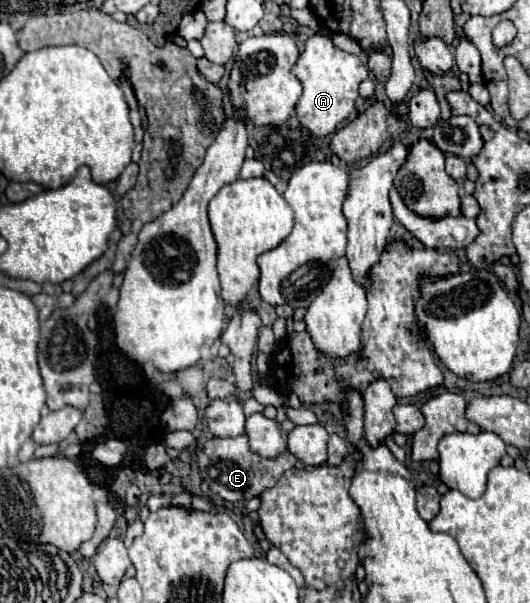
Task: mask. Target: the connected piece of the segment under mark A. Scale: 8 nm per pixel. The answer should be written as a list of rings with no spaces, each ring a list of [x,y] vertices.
[[[315,33],[307,39],[305,49],[301,51],[293,75],[303,85],[303,95],[297,101],[297,119],[303,127],[307,127],[313,135],[331,135],[339,123],[343,123],[349,113],[355,109],[355,99],[359,97],[359,83],[369,77],[365,63],[361,57],[345,53],[337,49],[329,35]]]

